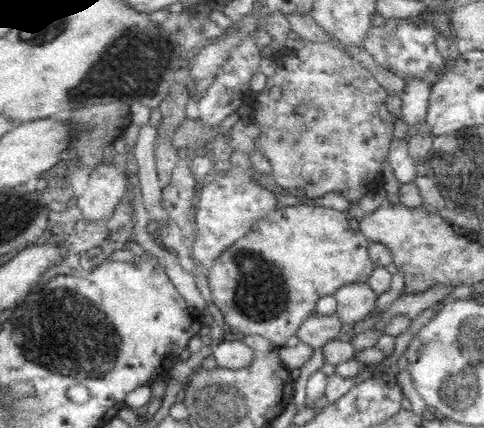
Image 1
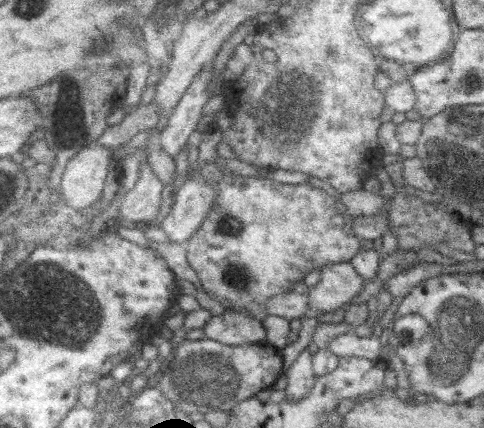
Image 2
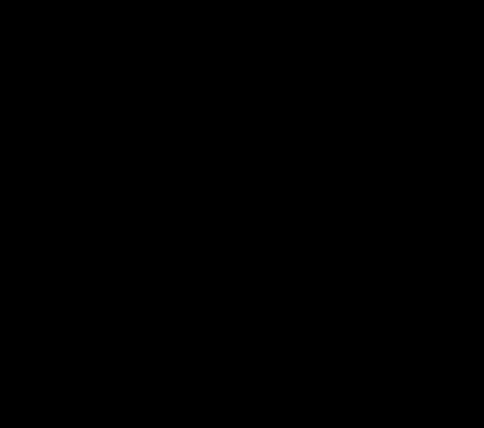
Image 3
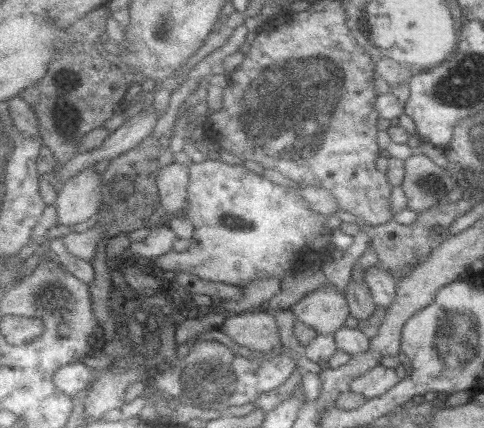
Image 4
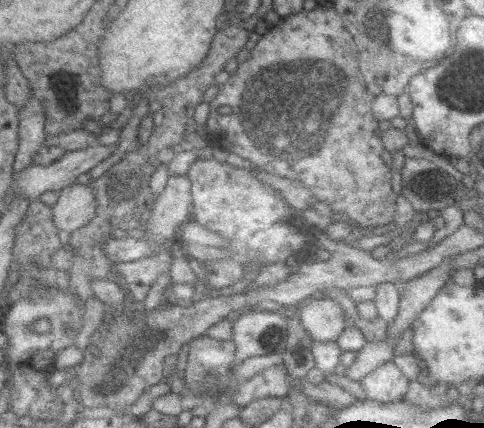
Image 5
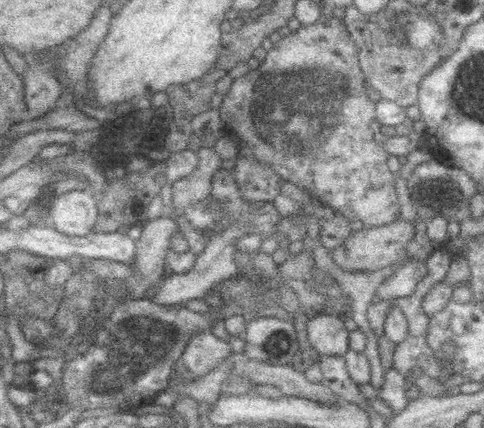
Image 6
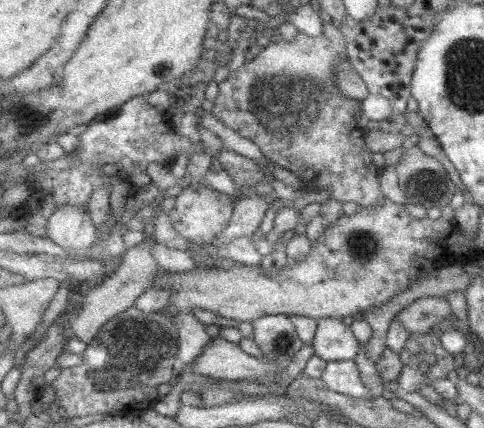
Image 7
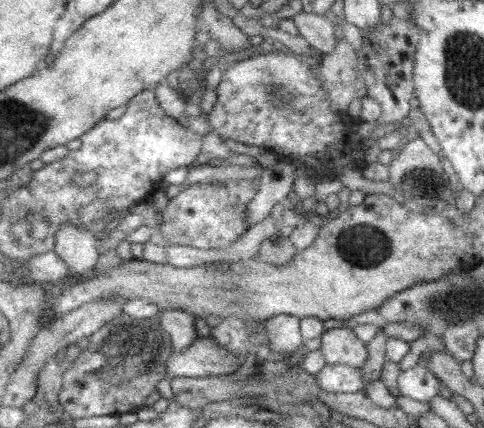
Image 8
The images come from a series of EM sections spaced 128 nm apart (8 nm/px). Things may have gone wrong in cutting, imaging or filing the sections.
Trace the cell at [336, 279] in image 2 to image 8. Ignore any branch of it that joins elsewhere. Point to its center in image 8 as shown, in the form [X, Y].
[342, 346]

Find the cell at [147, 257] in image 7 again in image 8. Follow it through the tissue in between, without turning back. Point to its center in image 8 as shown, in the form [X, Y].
[56, 336]

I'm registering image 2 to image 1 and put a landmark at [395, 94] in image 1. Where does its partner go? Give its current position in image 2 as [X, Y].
[385, 72]

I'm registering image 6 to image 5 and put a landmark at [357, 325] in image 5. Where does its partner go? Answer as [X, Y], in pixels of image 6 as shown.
[359, 330]

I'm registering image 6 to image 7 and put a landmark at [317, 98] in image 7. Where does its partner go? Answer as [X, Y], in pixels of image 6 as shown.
[325, 102]

